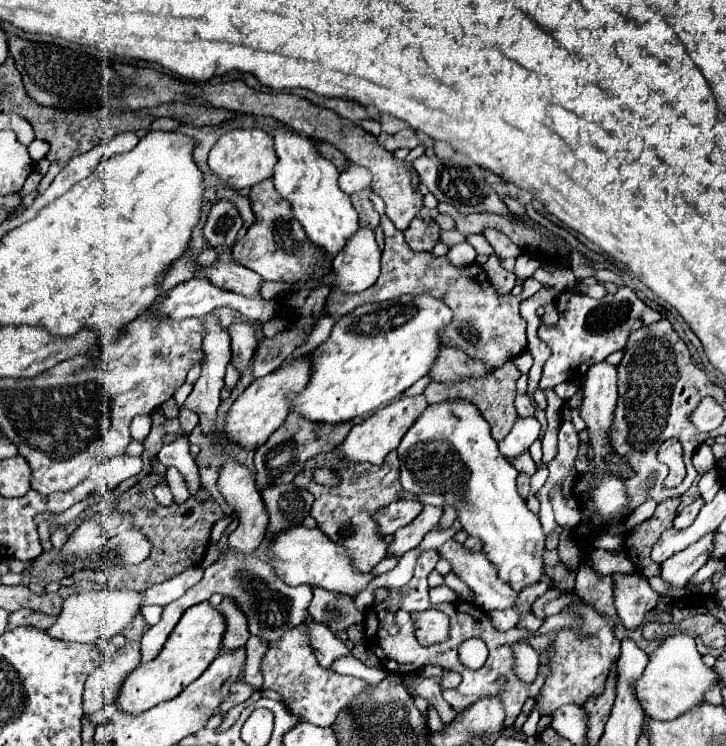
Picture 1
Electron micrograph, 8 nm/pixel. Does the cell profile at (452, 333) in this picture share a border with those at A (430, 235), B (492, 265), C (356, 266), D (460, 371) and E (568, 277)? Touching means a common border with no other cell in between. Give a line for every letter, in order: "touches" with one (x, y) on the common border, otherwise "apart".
A: touches (410, 246)
B: touches (492, 283)
C: touches (367, 287)
D: touches (467, 355)
E: touches (538, 280)

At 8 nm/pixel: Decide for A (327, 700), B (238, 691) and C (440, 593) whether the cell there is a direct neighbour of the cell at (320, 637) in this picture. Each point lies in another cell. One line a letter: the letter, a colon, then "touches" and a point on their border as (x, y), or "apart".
A: touches (313, 649)
B: apart
C: apart

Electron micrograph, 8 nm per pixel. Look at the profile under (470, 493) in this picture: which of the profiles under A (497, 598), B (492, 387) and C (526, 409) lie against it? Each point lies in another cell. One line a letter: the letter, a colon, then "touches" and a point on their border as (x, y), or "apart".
A: touches (497, 572)
B: touches (478, 409)
C: apart

